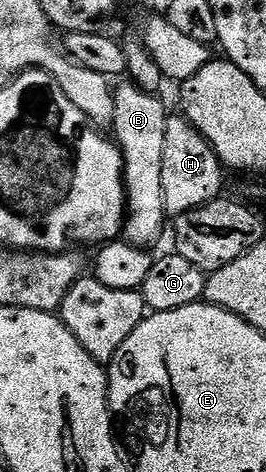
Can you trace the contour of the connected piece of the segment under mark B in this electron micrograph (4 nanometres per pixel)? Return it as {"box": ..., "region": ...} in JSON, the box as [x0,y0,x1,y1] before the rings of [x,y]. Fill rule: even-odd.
{"box":[112,83,168,250],"region":[[[125,83],[114,89],[114,124],[112,137],[122,151],[122,176],[126,178],[128,220],[124,239],[130,245],[149,250],[168,229],[164,207],[164,131],[168,110],[161,96],[144,91],[138,85]]]}

